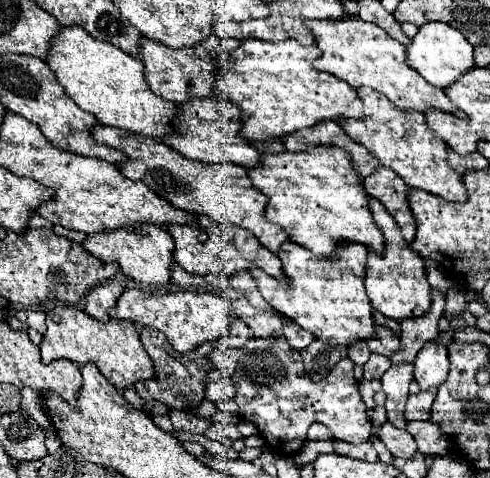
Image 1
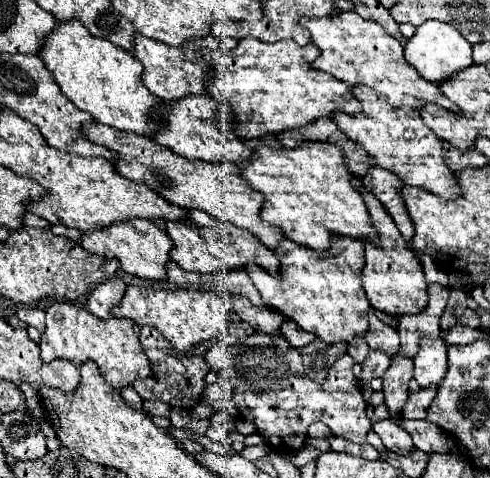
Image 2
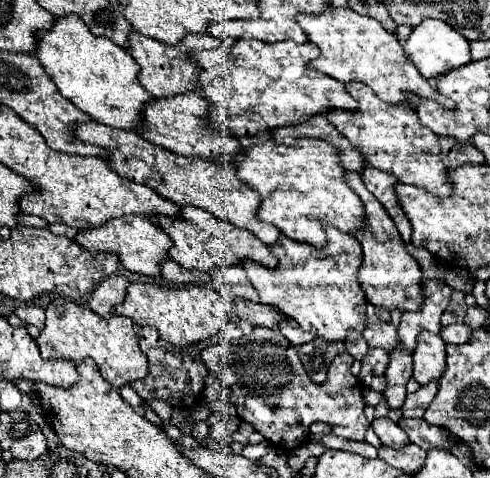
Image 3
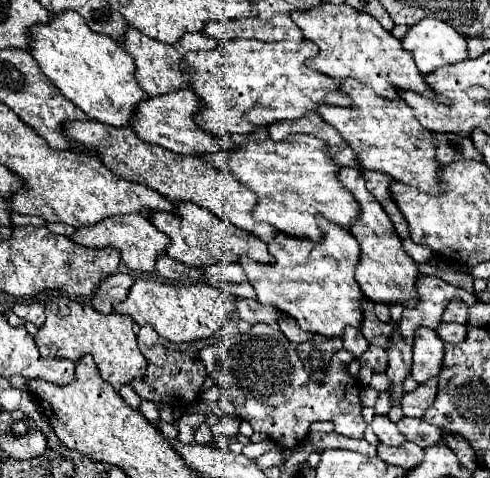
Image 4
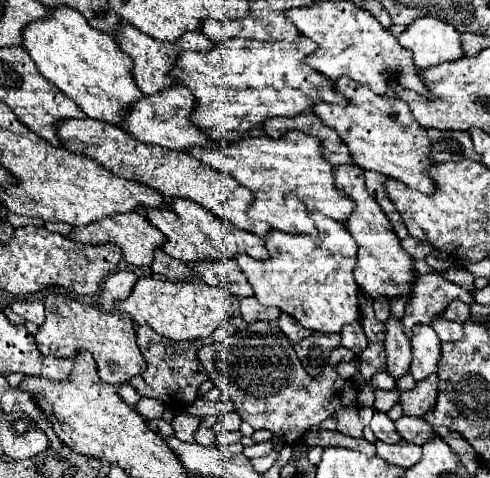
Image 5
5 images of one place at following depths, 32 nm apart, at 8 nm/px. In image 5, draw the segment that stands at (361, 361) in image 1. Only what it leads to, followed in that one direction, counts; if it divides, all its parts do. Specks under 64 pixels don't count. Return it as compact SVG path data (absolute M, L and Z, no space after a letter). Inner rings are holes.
M350 324L348 328L344 328L344 332L342 332L342 346L352 350L354 354L362 354L362 350L368 346L368 340L364 336L362 324Z

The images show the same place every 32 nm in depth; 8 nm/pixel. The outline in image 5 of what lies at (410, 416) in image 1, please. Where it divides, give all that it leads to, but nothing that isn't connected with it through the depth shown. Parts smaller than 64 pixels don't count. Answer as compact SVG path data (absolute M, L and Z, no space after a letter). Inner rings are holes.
M428 376L428 380L416 382L416 388L400 394L400 406L406 416L424 416L438 396L438 376Z

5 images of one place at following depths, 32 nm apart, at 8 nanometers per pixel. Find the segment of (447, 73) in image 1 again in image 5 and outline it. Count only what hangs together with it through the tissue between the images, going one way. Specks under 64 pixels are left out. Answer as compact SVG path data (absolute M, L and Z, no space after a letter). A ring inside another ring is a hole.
M420 18L412 22L398 40L414 54L418 70L464 58L462 38L456 28L436 18Z

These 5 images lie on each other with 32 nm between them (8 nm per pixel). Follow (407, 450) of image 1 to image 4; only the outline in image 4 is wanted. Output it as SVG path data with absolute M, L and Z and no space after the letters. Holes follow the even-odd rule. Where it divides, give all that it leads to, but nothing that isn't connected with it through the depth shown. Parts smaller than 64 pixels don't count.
M374 416L370 426L374 428L374 434L380 438L382 444L400 446L406 442L406 436L398 430L398 426L394 422L390 422L388 416Z

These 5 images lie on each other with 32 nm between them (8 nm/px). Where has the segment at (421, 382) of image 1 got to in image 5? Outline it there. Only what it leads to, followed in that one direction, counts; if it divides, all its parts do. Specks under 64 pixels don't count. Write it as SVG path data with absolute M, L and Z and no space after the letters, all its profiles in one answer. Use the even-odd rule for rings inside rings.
M418 324L412 330L412 366L410 366L410 374L414 376L414 380L424 380L430 374L436 374L438 370L438 360L440 360L440 338L436 336L436 332L432 330L432 326L424 326Z

